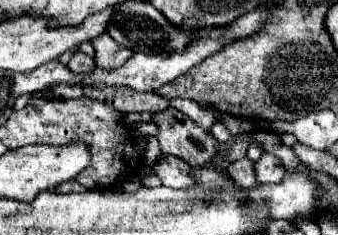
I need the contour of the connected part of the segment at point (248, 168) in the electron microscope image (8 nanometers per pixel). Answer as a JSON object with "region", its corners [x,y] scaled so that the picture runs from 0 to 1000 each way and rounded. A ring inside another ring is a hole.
{"region":[[[734,668],[704,677],[704,685],[686,685],[680,711],[675,711],[675,745],[680,745],[698,779],[716,779],[716,796],[740,796],[740,779],[757,779],[751,694],[746,694]]]}

